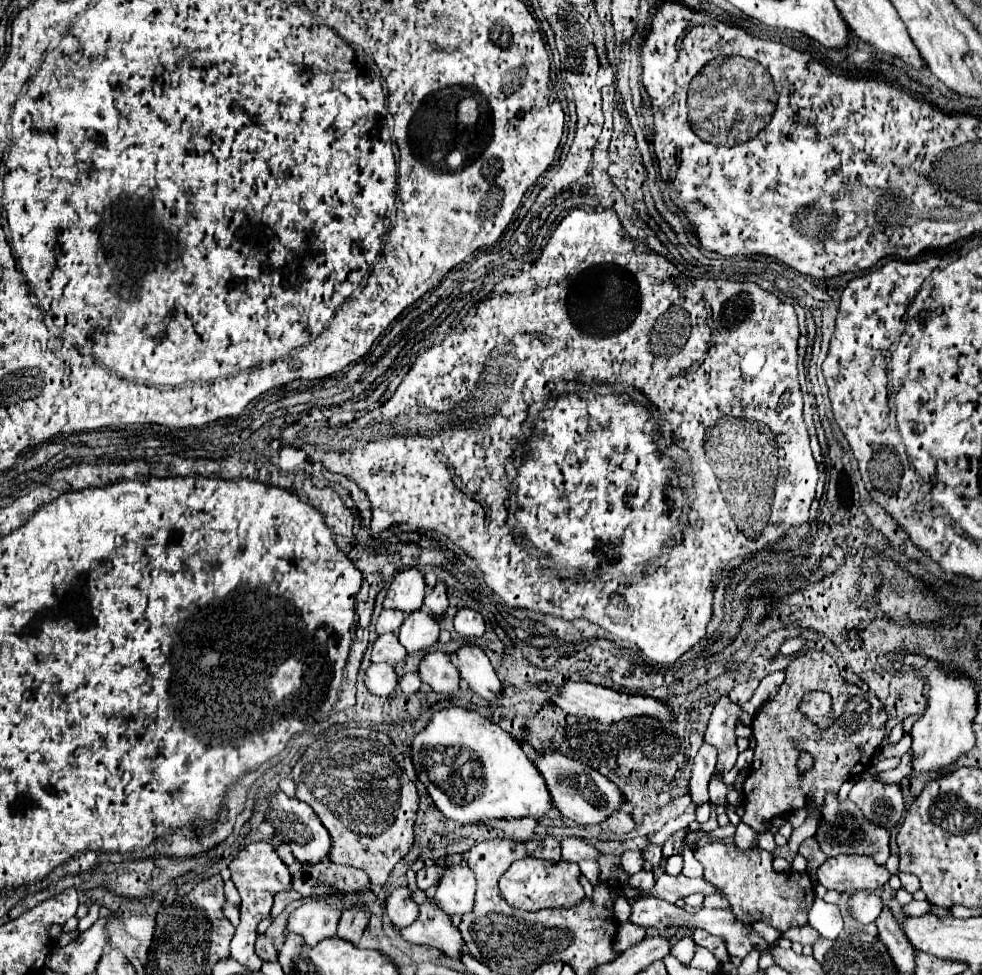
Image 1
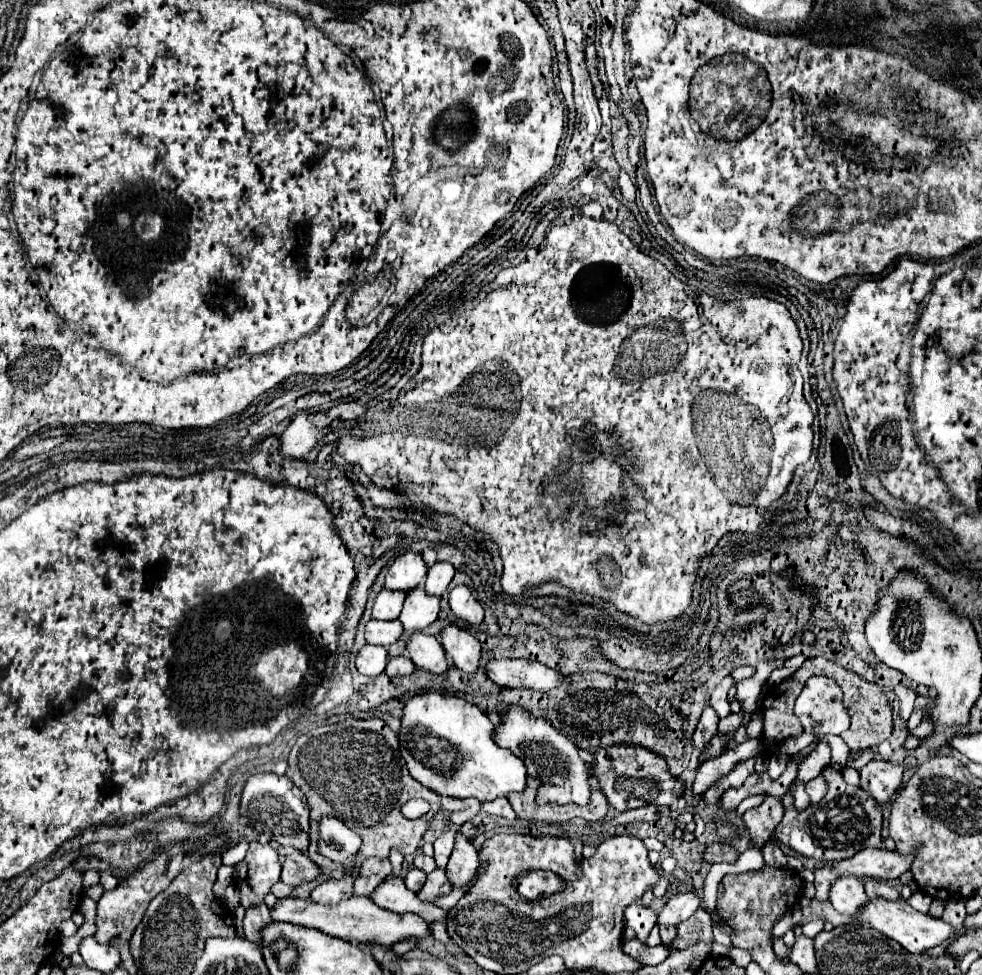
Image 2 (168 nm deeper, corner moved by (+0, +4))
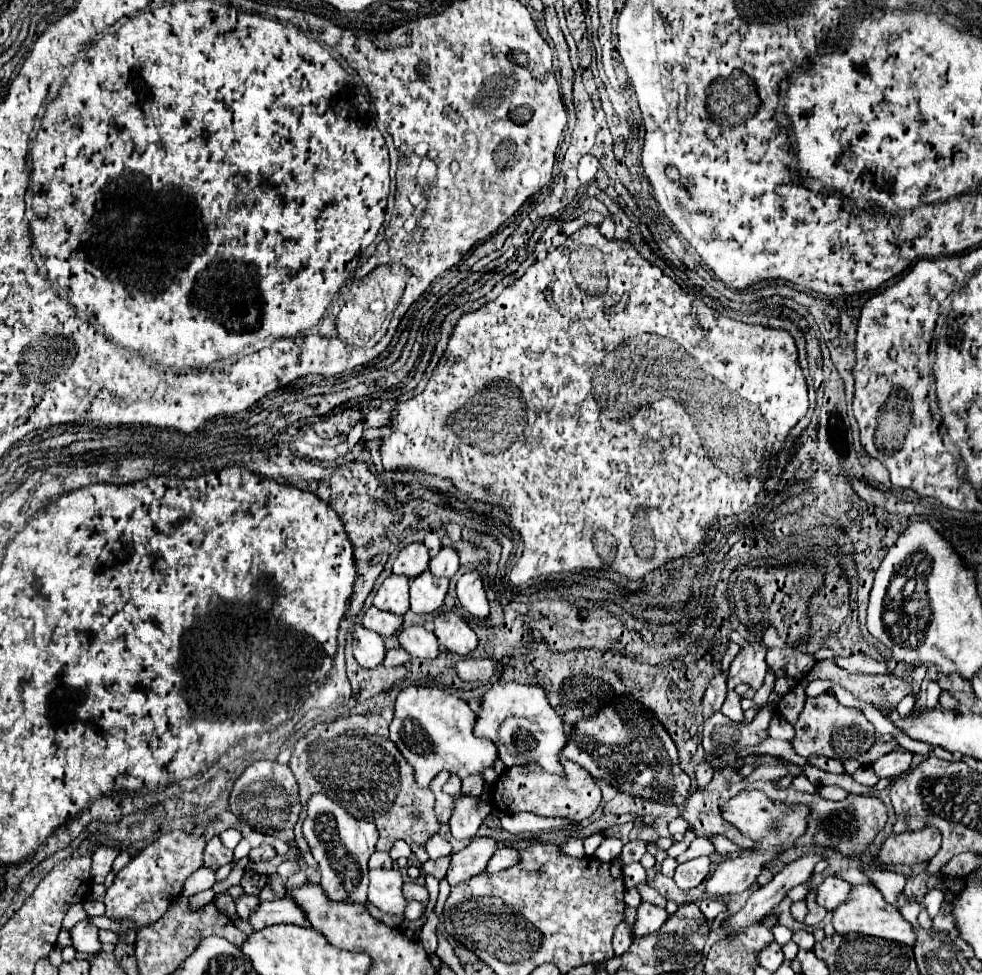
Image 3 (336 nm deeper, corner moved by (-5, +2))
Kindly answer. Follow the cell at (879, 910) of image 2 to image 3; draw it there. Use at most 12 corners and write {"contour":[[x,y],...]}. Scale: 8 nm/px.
{"contour":[[854,886],[834,910],[838,934],[908,946],[916,934],[874,886]]}

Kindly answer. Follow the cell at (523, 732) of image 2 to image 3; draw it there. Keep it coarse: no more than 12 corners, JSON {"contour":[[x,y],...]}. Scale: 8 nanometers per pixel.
{"contour":[[490,686],[476,736],[508,768],[566,776],[562,720],[536,686]]}

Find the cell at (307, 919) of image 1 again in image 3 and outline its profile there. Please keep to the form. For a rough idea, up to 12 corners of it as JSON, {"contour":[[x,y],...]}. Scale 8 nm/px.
{"contour":[[324,794],[302,832],[332,902],[366,904],[378,830]]}

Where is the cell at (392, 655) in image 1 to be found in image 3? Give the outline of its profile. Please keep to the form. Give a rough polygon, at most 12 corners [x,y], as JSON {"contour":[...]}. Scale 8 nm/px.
{"contour":[[376,610],[364,614],[366,630],[382,638],[394,636],[402,628],[402,616]]}

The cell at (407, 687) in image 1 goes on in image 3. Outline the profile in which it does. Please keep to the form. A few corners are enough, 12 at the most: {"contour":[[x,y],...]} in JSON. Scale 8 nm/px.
{"contour":[[402,648],[386,652],[384,666],[394,668],[410,660]]}

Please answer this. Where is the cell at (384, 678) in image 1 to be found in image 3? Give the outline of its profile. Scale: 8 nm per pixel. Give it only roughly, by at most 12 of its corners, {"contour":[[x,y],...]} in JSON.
{"contour":[[354,632],[354,658],[364,668],[384,662],[386,646],[378,634]]}

